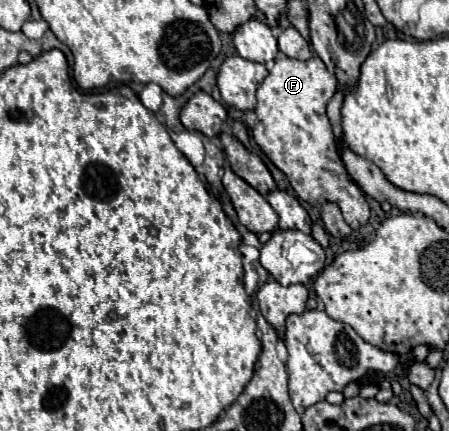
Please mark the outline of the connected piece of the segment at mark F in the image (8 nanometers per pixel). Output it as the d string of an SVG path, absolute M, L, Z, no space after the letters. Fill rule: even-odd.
M278 54L274 68L256 90L258 106L252 134L262 152L286 174L302 200L314 206L336 202L348 226L358 230L368 222L370 208L364 200L364 192L350 182L348 172L334 148L332 126L326 116L326 102L334 96L336 88L336 76L328 72L320 58L302 62Z

